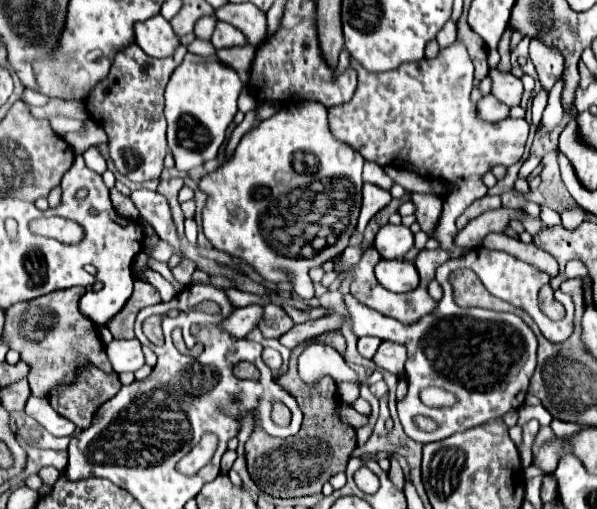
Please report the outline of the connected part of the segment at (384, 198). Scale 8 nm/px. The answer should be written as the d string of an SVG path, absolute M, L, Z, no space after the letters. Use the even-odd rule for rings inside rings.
M364 183L364 201L362 201L362 211L360 211L360 219L358 219L358 231L362 233L366 223L382 209L390 203L390 193L380 189L378 185L372 183Z

